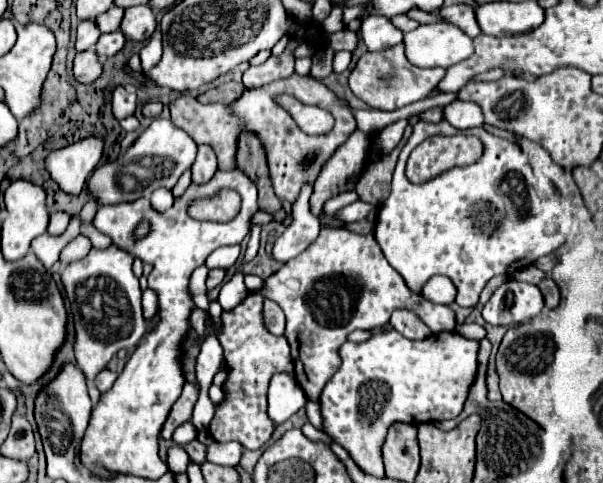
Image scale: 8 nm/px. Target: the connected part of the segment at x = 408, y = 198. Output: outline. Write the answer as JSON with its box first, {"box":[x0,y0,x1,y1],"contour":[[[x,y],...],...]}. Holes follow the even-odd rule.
{"box":[374,122,570,308],"contour":[[[448,122],[414,124],[396,164],[392,192],[378,208],[374,236],[386,260],[402,274],[412,292],[418,294],[432,276],[442,274],[448,276],[458,290],[454,302],[472,308],[478,304],[478,296],[490,278],[498,274],[510,276],[540,256],[558,250],[566,242],[570,218],[564,218],[562,210],[554,210],[552,202],[538,196],[528,156],[512,142],[484,128],[464,130],[464,134],[472,134],[484,142],[484,154],[472,166],[448,170],[448,174],[440,174],[440,178],[432,178],[424,184],[412,184],[404,174],[410,152],[428,136],[452,136],[458,132],[460,130]],[[478,208],[488,208],[488,222],[476,220]]]}

